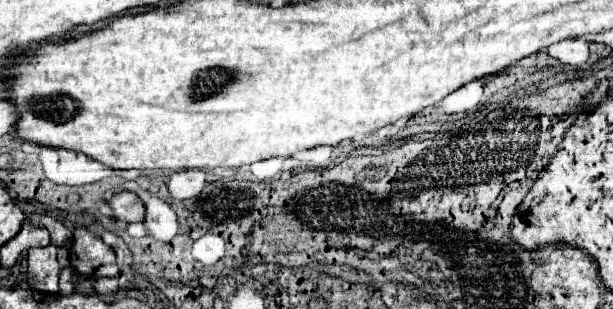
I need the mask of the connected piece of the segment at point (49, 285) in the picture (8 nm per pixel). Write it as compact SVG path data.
M48 245L40 249L28 249L28 283L42 293L58 293L58 247Z

